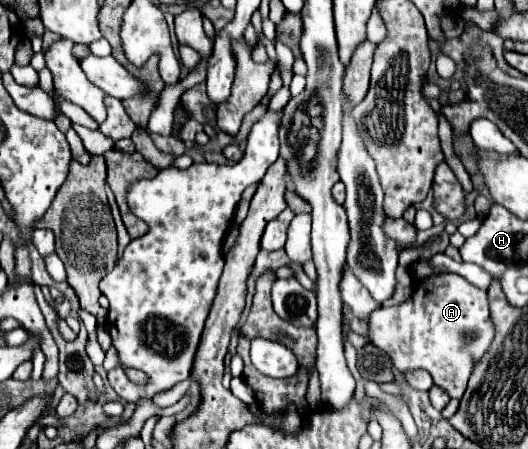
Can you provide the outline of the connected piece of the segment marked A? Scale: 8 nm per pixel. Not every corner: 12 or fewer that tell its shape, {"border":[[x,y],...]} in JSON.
{"border":[[415,281],[375,309],[373,345],[461,399],[493,341],[487,291]]}

